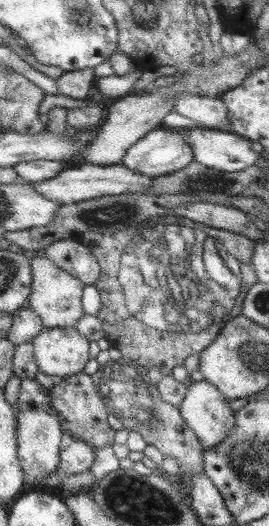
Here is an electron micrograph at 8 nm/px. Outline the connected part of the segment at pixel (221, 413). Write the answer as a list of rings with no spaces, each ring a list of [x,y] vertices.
[[[206,381],[188,383],[188,392],[180,405],[180,410],[185,423],[196,432],[204,451],[216,449],[228,437],[229,431],[236,426],[236,414],[229,399],[225,398],[216,386]]]

